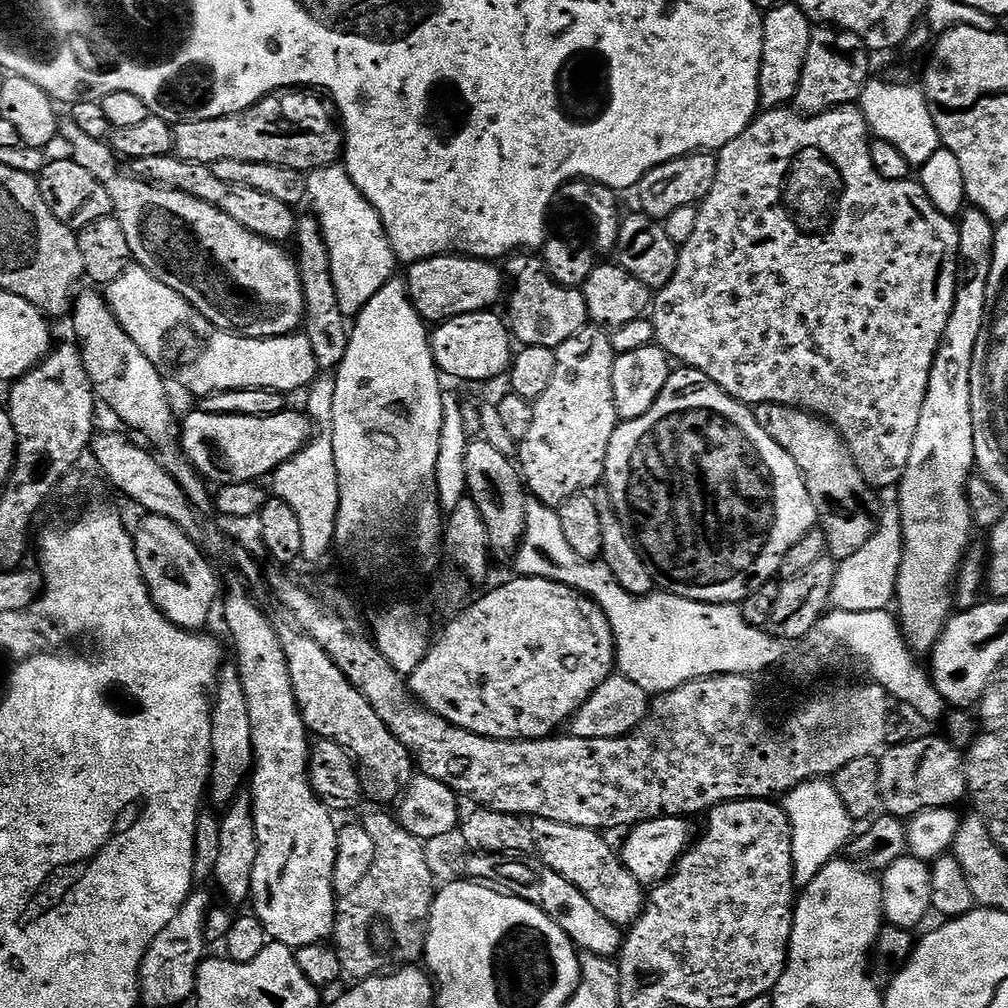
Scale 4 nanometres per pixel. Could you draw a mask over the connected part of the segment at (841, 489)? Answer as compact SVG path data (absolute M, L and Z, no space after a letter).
M785 404L771 405L770 412L772 412L770 431L774 442L778 442L778 446L782 446L786 454L790 454L790 458L794 458L794 466L798 466L806 482L810 502L814 502L819 527L821 529L824 527L824 540L828 543L827 555L839 562L850 558L850 554L858 554L858 550L862 550L862 546L870 542L874 530L880 524L880 498L877 489L868 485L866 478L862 478L862 470L858 470L848 449L848 443L840 437L839 430L824 417Z

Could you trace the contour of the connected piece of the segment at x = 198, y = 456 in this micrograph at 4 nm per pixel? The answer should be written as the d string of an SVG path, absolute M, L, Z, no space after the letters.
M193 410L182 420L182 451L205 481L213 485L260 482L263 476L264 479L271 477L277 468L311 442L314 421L311 416L300 412L285 410L273 416L215 416Z

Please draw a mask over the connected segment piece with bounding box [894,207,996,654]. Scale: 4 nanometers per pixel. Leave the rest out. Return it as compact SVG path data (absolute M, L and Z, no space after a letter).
M969 207L967 211L959 217L958 227L960 229L960 263L962 267L959 269L956 278L956 297L954 298L954 310L950 314L950 322L946 322L946 334L944 340L938 346L938 354L934 358L934 366L930 370L930 386L926 390L926 402L922 406L922 418L918 418L918 434L914 434L914 446L910 450L910 462L904 468L904 477L900 479L900 521L902 522L902 534L904 535L904 553L902 554L902 566L898 570L898 582L896 583L896 598L894 601L895 607L900 607L898 619L900 621L900 629L904 631L904 641L909 648L917 654L931 653L932 647L938 642L938 638L942 634L944 627L948 625L950 617L954 612L953 592L954 585L957 583L957 575L960 570L960 564L964 560L965 553L968 550L968 545L974 536L974 525L972 515L970 514L970 506L966 502L966 482L969 476L973 475L976 459L974 458L974 418L970 410L970 370L974 361L975 342L978 341L978 336L986 332L986 322L990 305L986 300L987 279L990 278L990 268L992 255L995 252L995 234L996 228L994 222L990 218L986 218L986 214L982 214L974 207Z

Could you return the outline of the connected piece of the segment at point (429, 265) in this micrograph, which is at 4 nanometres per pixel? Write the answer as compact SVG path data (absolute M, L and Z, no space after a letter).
M449 254L431 256L429 260L419 260L407 269L408 296L418 314L426 322L443 322L461 316L495 309L496 303L505 295L504 276L499 263L479 260L476 256Z

